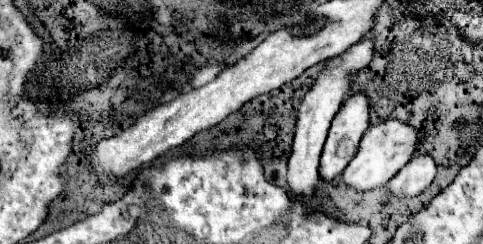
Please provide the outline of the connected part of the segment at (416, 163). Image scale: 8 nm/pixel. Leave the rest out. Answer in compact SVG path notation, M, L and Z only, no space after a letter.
M414 156L390 182L388 188L394 196L410 198L422 194L436 176L436 162L432 156Z

